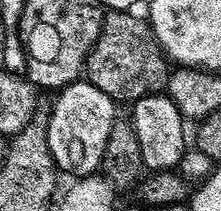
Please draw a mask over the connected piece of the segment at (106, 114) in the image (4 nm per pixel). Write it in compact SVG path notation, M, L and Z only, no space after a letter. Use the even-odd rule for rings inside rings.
M73 81L59 88L52 116L47 116L48 144L54 149L52 159L61 172L69 171L72 177L94 175L101 170L106 141L110 141L110 129L118 125L117 100L110 98L98 85L87 81Z

